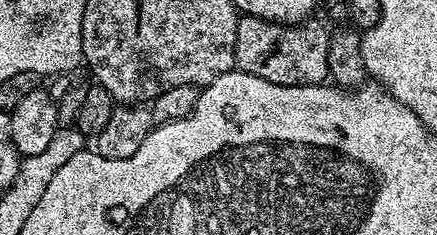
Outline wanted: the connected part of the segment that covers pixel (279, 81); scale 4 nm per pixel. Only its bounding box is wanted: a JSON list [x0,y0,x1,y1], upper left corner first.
[234,17,329,85]

